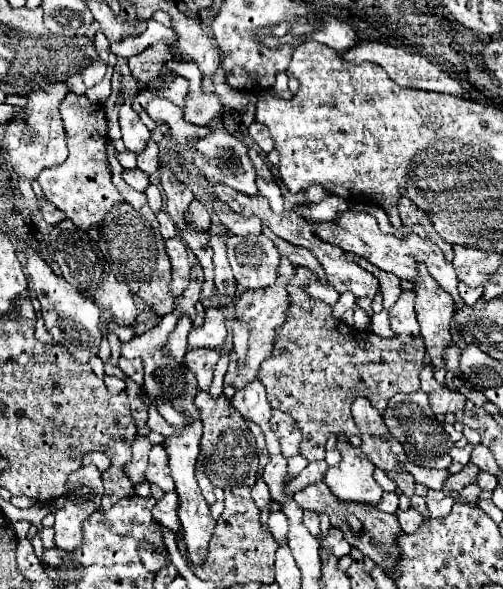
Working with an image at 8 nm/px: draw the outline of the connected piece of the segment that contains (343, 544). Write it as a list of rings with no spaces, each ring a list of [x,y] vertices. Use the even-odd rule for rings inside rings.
[[[329,528],[327,536],[323,538],[323,548],[329,554],[337,556],[337,558],[341,558],[341,556],[351,552],[351,544],[345,540],[345,536],[343,536],[343,532],[339,528]]]

